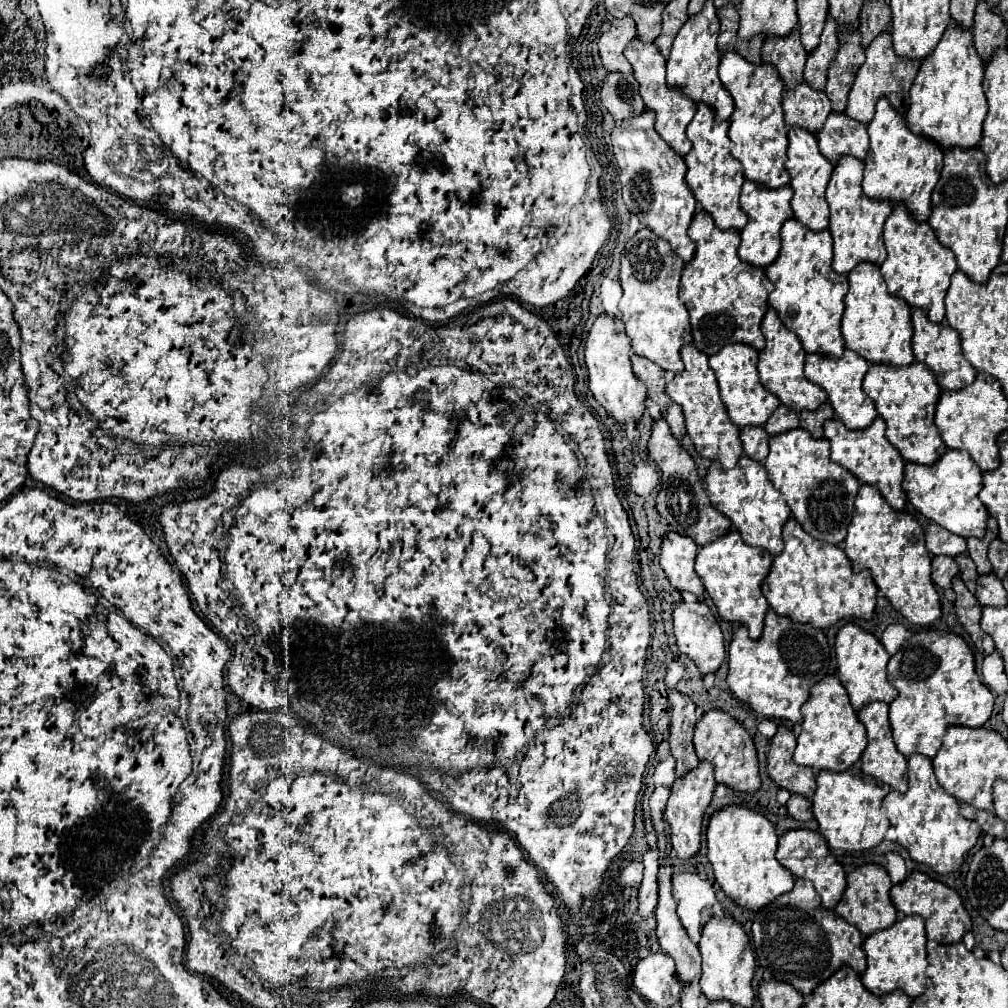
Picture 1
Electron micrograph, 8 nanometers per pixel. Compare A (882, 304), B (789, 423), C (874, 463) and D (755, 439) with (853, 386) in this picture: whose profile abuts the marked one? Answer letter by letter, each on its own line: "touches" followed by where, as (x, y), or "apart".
A: touches (858, 354)
B: apart
C: touches (853, 429)
D: apart

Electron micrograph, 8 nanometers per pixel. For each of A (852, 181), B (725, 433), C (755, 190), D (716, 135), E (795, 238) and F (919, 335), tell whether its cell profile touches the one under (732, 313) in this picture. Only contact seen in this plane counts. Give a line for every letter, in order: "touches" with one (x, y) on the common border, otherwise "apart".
A: apart
B: touches (700, 350)
C: touches (742, 259)
D: touches (715, 223)
E: touches (772, 285)
F: apart

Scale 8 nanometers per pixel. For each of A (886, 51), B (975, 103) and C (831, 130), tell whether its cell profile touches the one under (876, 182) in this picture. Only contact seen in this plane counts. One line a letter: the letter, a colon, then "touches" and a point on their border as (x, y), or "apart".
A: touches (888, 103)
B: touches (921, 136)
C: touches (869, 142)

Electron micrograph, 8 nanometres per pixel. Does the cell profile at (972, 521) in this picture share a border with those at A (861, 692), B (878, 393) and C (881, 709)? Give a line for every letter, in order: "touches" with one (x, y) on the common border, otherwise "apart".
A: apart
B: touches (926, 464)
C: apart

